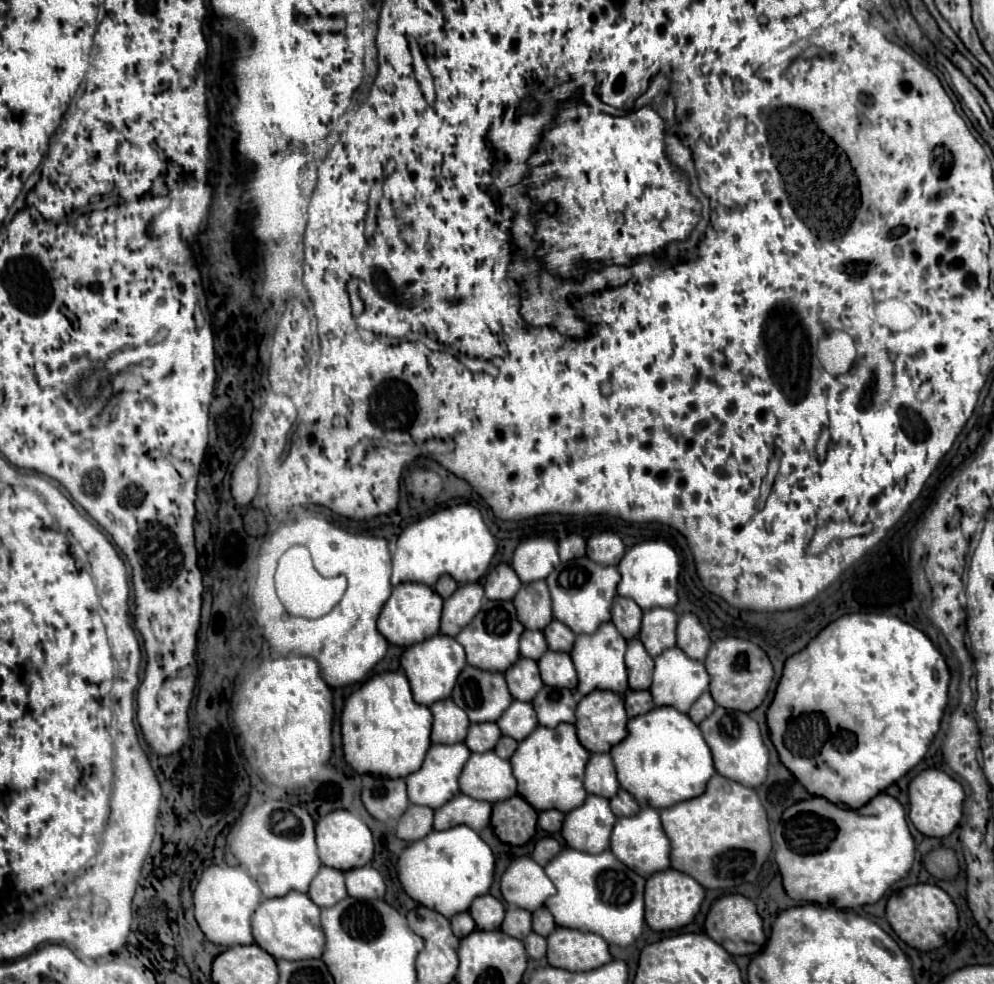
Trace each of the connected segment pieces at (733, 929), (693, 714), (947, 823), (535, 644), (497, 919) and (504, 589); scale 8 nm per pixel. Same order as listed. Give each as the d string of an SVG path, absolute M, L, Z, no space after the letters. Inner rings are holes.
M739 893L719 897L705 919L705 933L723 945L731 955L753 955L759 953L765 945L765 933L763 933L763 921L755 909L755 903Z
M705 691L697 701L695 701L695 705L689 709L689 717L699 725L705 717L709 717L711 713L713 713L713 709L715 709L715 701L713 701L713 697L711 697L711 693L709 691Z
M925 769L909 783L909 819L927 837L947 837L961 819L963 787L941 769Z
M525 631L519 649L521 649L521 657L529 657L537 661L547 651L547 641L543 631Z
M487 893L471 903L469 913L477 923L477 929L499 929L505 917L505 907L499 899Z
M499 563L485 577L487 599L513 599L519 587L521 587L521 581L519 577L515 577L515 571L507 563Z

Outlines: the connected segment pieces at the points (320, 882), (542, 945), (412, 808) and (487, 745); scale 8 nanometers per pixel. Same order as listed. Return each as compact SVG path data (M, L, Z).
M323 865L317 873L317 877L311 881L309 897L319 907L331 907L331 905L339 903L343 897L347 897L343 871Z
M529 933L525 939L523 939L523 945L527 949L527 955L531 959L541 959L545 953L547 953L547 941L537 935L537 933Z
M409 805L397 823L397 837L403 841L417 841L433 829L433 811L423 805Z
M471 723L465 745L471 751L483 753L483 751L491 751L499 741L499 737L501 737L501 731L497 723Z

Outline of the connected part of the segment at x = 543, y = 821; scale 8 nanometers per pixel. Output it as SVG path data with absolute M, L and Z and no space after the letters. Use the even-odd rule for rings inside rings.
M557 809L541 811L539 813L539 827L543 831L547 831L547 833L557 833L563 827L563 817L565 817L565 813L563 811L557 811Z

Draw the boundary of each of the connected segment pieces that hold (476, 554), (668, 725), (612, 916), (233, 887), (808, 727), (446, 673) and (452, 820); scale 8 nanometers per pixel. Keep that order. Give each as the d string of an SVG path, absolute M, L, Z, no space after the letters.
M467 503L453 505L403 529L393 553L391 583L399 585L403 581L419 581L425 585L435 585L443 573L455 577L459 585L467 581L479 581L487 573L495 551L497 543L487 529L481 513Z
M655 707L627 723L629 735L611 749L619 785L635 797L641 807L665 809L681 801L699 797L707 781L715 775L709 745L703 741L699 727L677 709Z
M567 847L547 863L545 873L557 887L557 893L545 901L557 925L599 933L607 943L617 947L627 947L641 935L645 923L645 879L627 865L623 865L611 851L591 855Z
M211 865L203 871L195 893L193 893L193 905L195 905L195 919L205 933L205 937L223 947L231 945L251 945L251 919L253 911L261 903L261 889L257 883L247 875L247 871L239 865Z
M851 613L829 623L803 651L785 661L767 725L783 765L811 795L859 809L925 757L947 707L947 689L949 667L925 633L897 617Z
M435 635L435 637L429 637L427 641L421 641L419 645L411 645L401 655L401 667L407 679L411 681L411 691L413 691L415 701L429 707L435 701L447 699L451 695L451 689L459 673L465 667L465 653L463 653L463 647L453 637Z
M465 793L455 795L447 805L435 809L435 829L451 829L451 825L467 825L481 831L489 825L491 803L473 799Z

